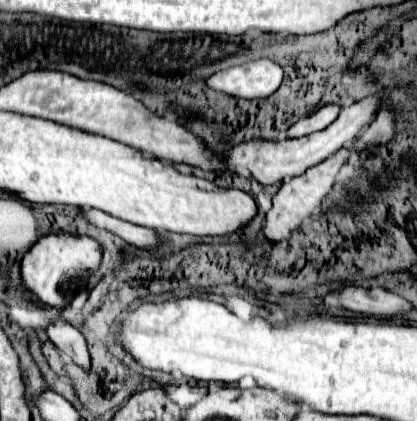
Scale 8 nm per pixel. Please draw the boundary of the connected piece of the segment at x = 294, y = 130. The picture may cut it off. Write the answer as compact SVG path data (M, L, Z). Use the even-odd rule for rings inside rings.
M325 105L325 107L317 109L315 113L311 113L309 117L293 123L287 129L287 137L303 137L303 135L315 133L315 131L321 131L327 125L331 125L337 115L339 115L339 107L337 105Z

